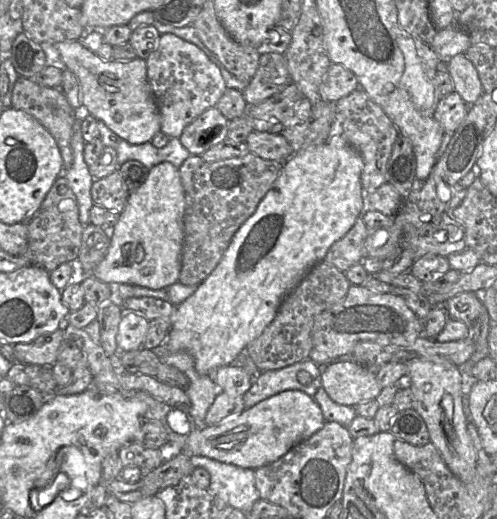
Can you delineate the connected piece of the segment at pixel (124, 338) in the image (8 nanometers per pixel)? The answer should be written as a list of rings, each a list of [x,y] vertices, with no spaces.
[[[122,309],[116,342],[118,349],[124,352],[143,348],[149,321],[130,310]]]

